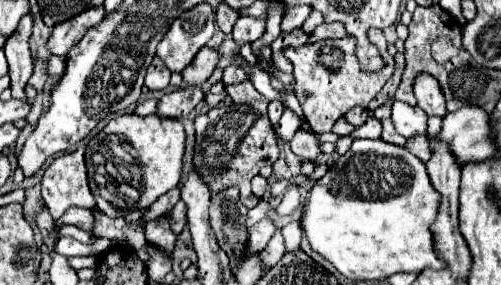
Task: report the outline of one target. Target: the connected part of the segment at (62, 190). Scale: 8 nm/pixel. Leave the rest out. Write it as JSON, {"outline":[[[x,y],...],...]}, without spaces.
{"outline":[[[82,146],[56,158],[46,168],[42,178],[42,198],[54,220],[62,218],[62,214],[72,206],[94,208]]]}

